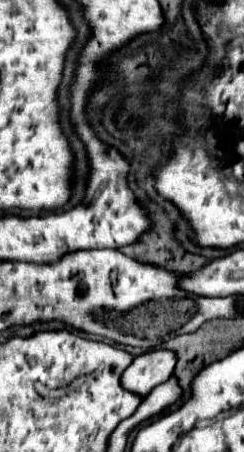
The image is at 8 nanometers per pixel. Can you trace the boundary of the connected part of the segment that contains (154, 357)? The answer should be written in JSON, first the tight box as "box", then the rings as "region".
{"box":[122,349,178,397],"region":[[[170,349],[146,351],[134,357],[132,365],[122,373],[122,387],[146,397],[156,385],[168,381],[176,361],[178,359]]]}

